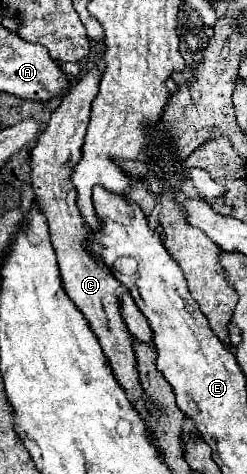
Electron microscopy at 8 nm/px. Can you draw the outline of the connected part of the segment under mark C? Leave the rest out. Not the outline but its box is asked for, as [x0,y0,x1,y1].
[32,71,142,405]

